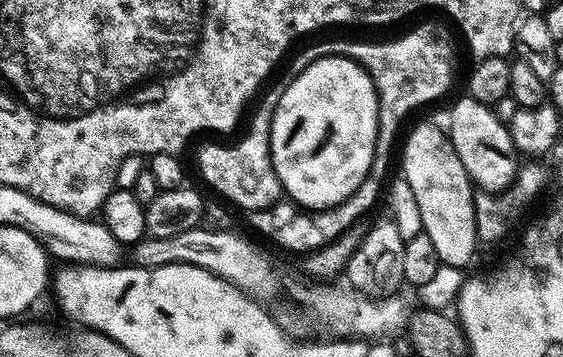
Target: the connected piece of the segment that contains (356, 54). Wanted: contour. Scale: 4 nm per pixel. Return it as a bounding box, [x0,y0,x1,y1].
[248,25,453,255]

